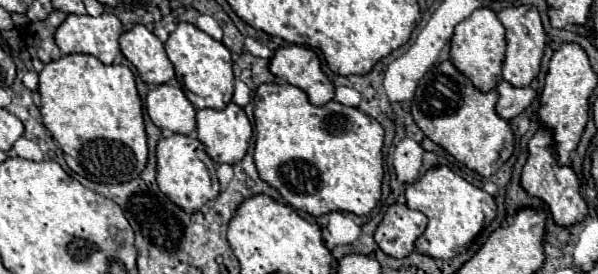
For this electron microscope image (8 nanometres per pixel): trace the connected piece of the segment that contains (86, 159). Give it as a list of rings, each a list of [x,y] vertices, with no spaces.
[[[68,54],[48,62],[40,76],[40,114],[64,152],[72,172],[92,182],[120,184],[136,178],[148,158],[142,104],[128,66],[106,66],[90,54]]]

